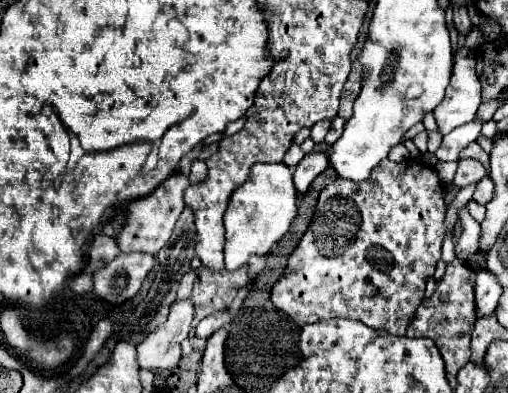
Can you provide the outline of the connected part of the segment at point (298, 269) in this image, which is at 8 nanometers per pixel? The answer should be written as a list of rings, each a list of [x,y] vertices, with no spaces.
[[[385,160],[369,182],[337,178],[321,190],[315,216],[293,250],[283,278],[271,290],[273,304],[287,312],[299,326],[331,318],[349,318],[389,334],[405,336],[405,326],[413,318],[413,310],[425,298],[425,282],[441,258],[445,210],[445,186],[441,178],[431,166],[419,160]]]

